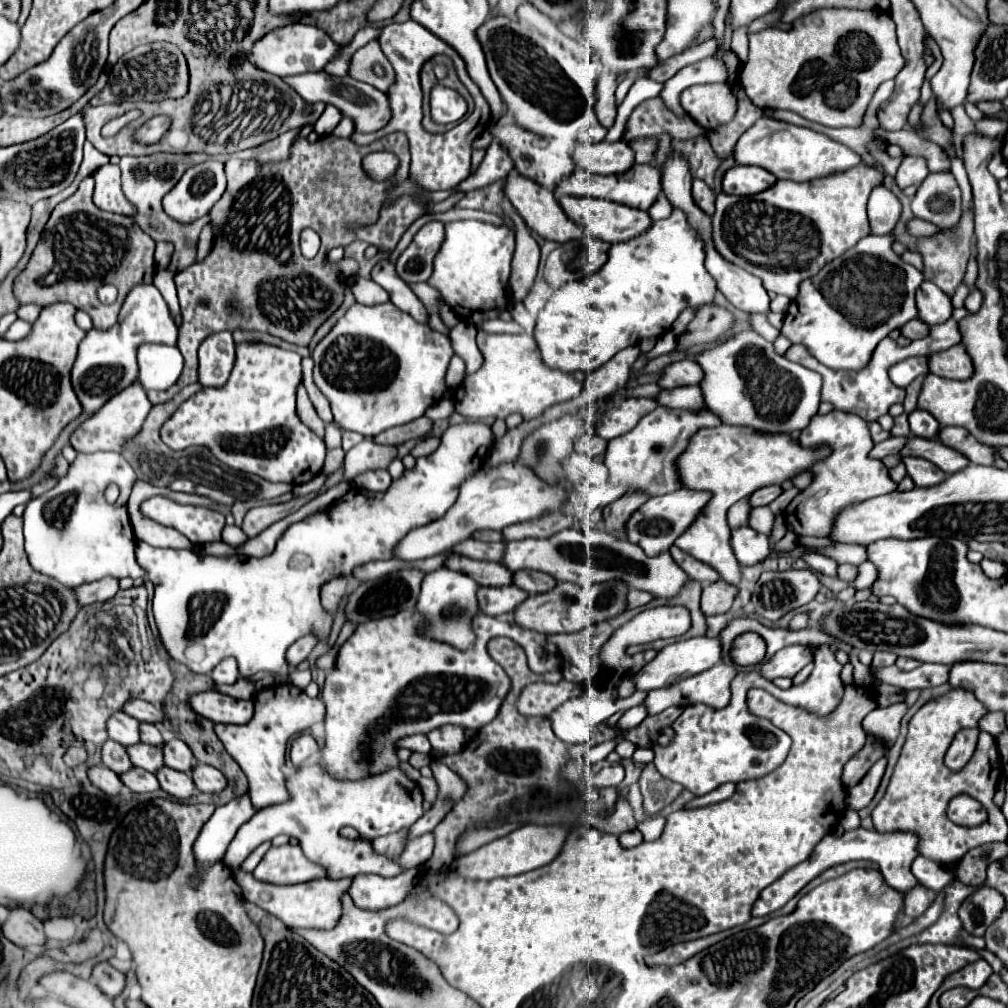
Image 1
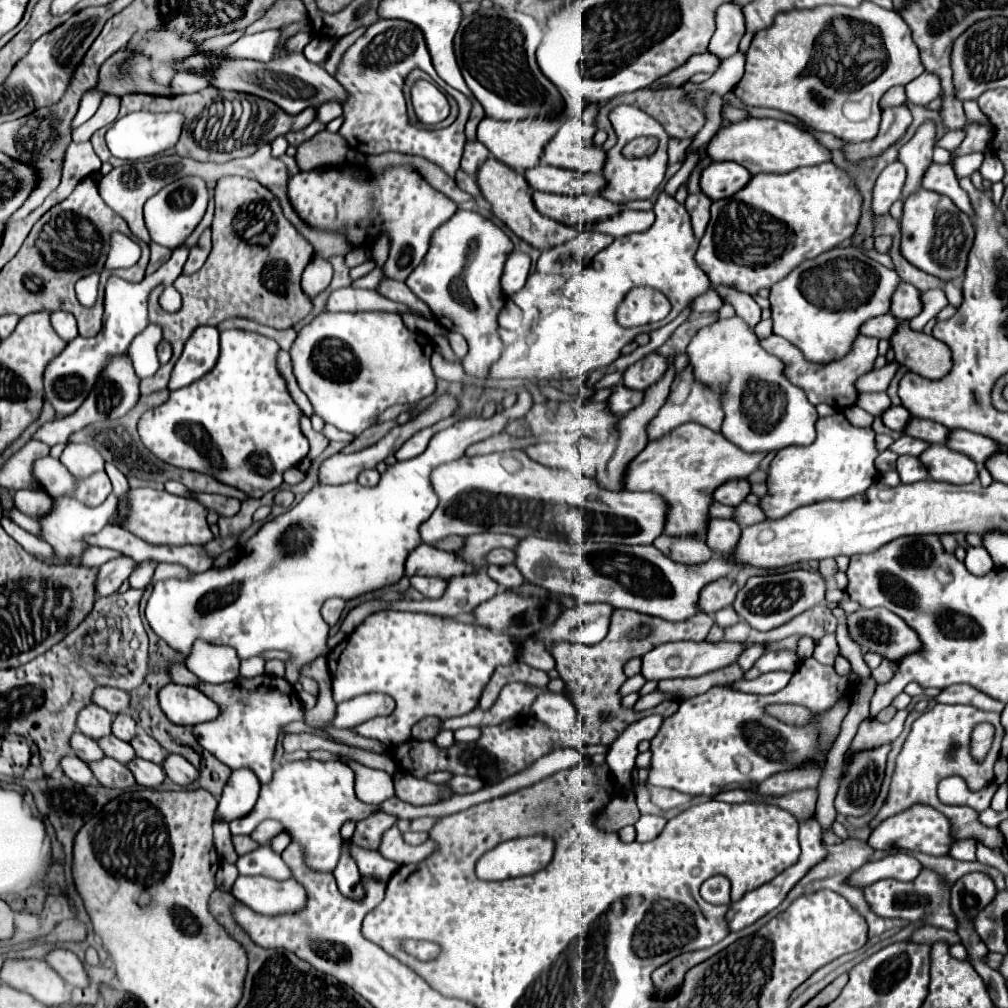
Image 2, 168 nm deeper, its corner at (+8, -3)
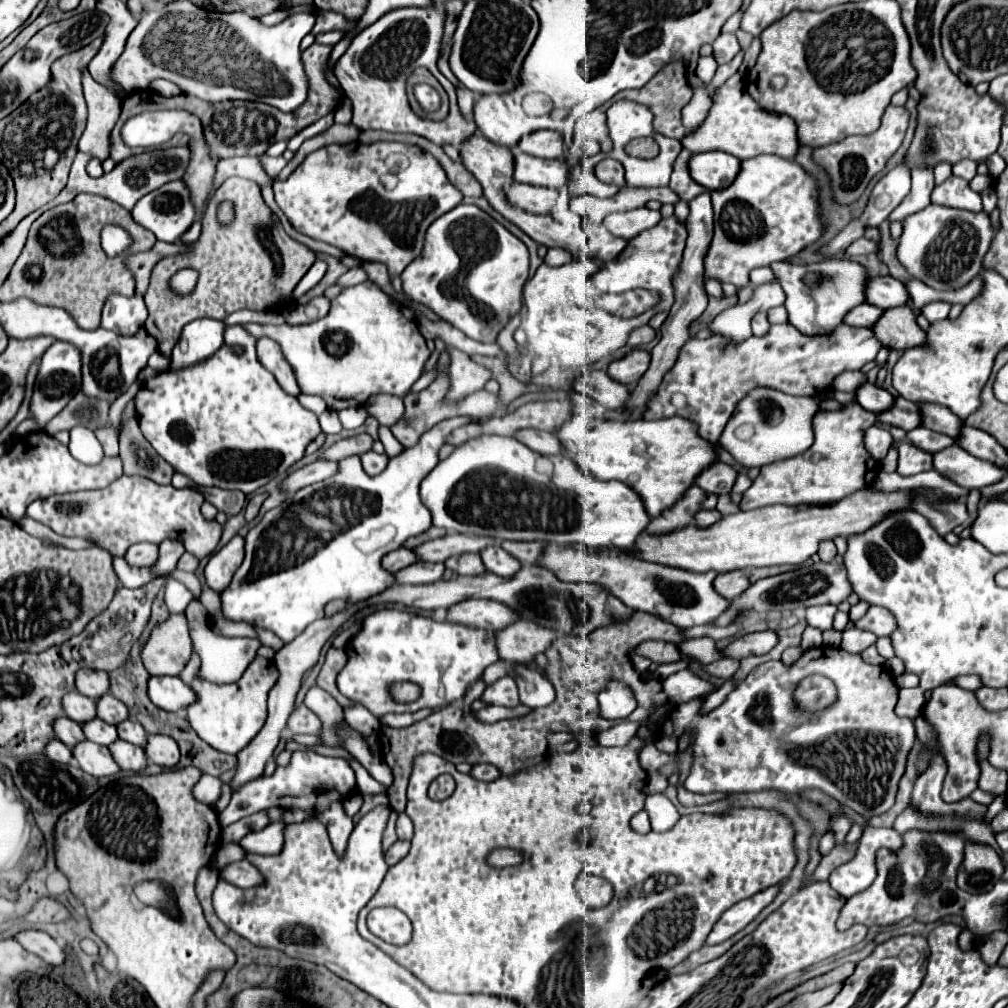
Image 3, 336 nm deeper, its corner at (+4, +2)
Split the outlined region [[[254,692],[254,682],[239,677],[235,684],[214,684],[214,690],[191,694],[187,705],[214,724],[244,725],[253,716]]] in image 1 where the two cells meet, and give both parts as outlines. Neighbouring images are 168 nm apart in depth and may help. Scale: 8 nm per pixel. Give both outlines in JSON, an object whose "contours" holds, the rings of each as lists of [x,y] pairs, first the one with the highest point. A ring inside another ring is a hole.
{"contours":[[[[239,677],[235,684],[214,684],[214,691],[229,695],[231,698],[249,700],[254,695],[255,684],[252,680],[249,680],[249,677]]],[[[214,690],[188,696],[187,705],[193,712],[214,724],[244,725],[251,720],[253,699],[241,700]]]]}

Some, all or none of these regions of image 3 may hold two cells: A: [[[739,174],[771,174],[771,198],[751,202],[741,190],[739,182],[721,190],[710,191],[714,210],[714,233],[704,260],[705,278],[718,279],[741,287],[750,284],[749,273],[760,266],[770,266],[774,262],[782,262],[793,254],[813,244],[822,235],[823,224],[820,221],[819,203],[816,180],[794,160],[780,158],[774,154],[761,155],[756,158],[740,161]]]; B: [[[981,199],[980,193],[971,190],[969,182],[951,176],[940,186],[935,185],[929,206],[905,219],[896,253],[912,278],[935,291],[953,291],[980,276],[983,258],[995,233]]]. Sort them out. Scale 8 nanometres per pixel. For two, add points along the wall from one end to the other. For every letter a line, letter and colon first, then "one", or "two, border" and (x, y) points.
A: one
B: two, border (929, 203), (971, 211), (982, 211)

